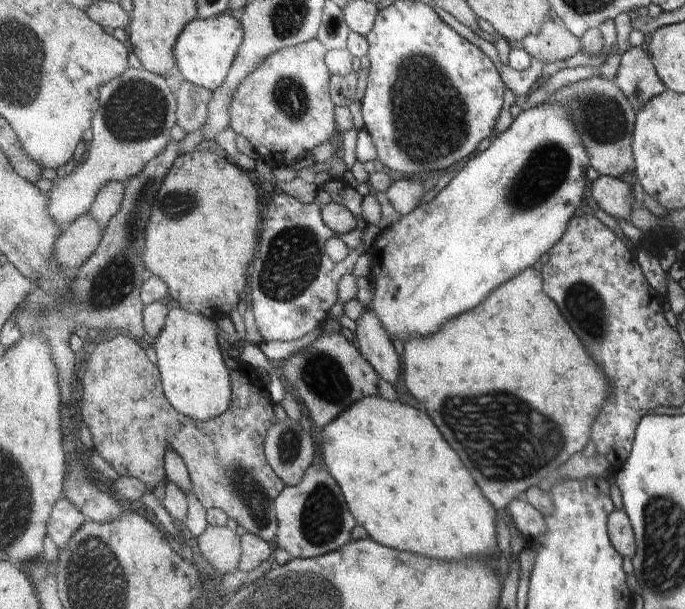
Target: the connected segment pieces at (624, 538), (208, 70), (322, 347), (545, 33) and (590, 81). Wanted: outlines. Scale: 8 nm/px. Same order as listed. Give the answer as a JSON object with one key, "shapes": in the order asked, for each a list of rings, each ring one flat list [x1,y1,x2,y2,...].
{"shapes":[[[614,509,607,516,607,534,609,535,611,546,622,558,633,558,635,539,629,519,621,509]],[[230,12,210,19,191,21,175,46,175,60,179,64,179,71,189,82,212,91,217,90,226,81,245,42,245,36,243,22,237,20]],[[341,332,323,333,310,346,280,363,278,370,297,391,297,398,304,402,312,424,321,428,330,425,361,398,379,394,378,371]],[[550,16,537,36,526,36,522,40,523,50,541,63,549,64,573,56,580,48,576,36]],[[593,76,572,84,567,84,547,99,559,102,569,116,569,122,579,132,589,166,599,175,619,178,624,173,632,172,634,160,631,152,631,135,633,134,634,110,627,98,613,81,600,76]]]}

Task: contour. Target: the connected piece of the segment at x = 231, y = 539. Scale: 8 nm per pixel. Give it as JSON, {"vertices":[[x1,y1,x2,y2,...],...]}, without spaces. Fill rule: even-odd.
{"vertices":[[211,526,205,534,190,539,197,545,207,564,218,572,231,574,239,568,243,556,242,537,226,526]]}

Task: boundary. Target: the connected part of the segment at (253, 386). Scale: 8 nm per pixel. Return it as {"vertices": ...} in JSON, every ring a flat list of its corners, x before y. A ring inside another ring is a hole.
{"vertices":[[117,335,116,337,108,340,101,341,96,347,91,348,91,356,83,368,83,420,87,422,87,426,90,428,90,432,94,440,94,450,98,454,101,454,105,458,105,462,108,463,109,467,112,467,118,474,118,476,138,478,150,491,157,488,159,484,166,485,168,483,168,476,166,475,166,454,170,450,175,450,181,458,185,461,185,464,190,470,190,476,192,478,194,493,197,495,197,498,201,501,203,506,206,506,207,509,221,509,223,512,226,512,230,518,235,520,237,525,241,525,247,533,254,534,259,538,264,538,267,542,270,542,276,545,279,532,279,521,276,514,275,501,276,498,286,489,286,483,283,482,282,478,279,478,278,474,275,474,273,468,271,468,270,462,266,457,266,438,271,430,271,426,277,424,278,415,275,410,275,404,271,400,271,394,266,391,266,384,264,380,256,375,256,370,253,370,249,365,243,363,241,360,236,359,233,356,226,359,227,368,229,368,230,376,232,380,232,390,234,398,230,409,227,410,225,414,201,422,201,420,195,420,189,418,185,414,181,414,170,402,170,399,167,398,165,391,163,390,162,383,162,374,160,373,158,365,153,365,151,360,147,358,144,348,138,344,133,338,128,338,127,336]]}

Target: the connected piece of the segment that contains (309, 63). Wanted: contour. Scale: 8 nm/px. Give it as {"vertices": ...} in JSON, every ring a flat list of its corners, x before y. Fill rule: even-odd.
{"vertices":[[319,39,292,46,272,54,243,81,239,90,235,90,231,102,231,128,237,134,244,136,260,158,271,168,277,166,293,166,299,156,311,157,311,150,323,142,333,138,333,132,338,129,336,120,337,108,331,96,331,71,326,63,327,47]]}

